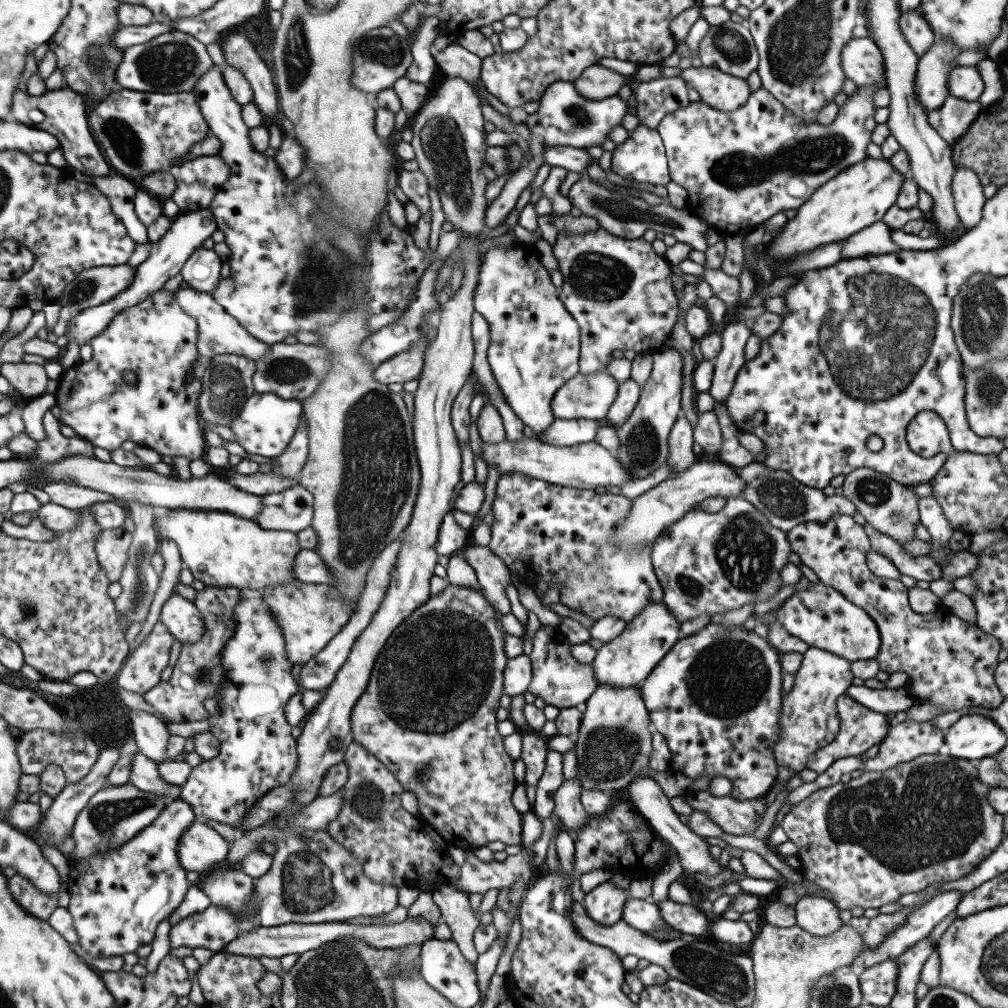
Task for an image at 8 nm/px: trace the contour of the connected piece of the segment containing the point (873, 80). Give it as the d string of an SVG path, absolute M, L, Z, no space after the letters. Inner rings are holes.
M852 37L841 50L845 78L859 86L886 86L883 54L876 41L869 37Z

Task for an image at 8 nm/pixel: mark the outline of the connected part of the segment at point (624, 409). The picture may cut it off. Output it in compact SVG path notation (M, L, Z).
M632 378L619 383L615 401L610 405L606 423L619 426L626 422L639 401L641 386Z

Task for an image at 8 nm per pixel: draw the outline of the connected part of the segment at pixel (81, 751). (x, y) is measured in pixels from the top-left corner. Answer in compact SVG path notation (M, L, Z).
M64 716L71 732L69 734L54 734L45 728L34 728L25 731L22 738L17 741L17 756L22 772L24 774L39 775L46 770L48 765L60 766L67 777L67 782L74 784L80 782L90 772L92 766L98 759L100 748L85 735L77 724Z

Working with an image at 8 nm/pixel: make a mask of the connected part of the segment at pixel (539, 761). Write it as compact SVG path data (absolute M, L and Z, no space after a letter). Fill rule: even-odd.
M523 733L521 760L526 765L524 783L537 786L544 774L548 754L547 741L536 733Z

